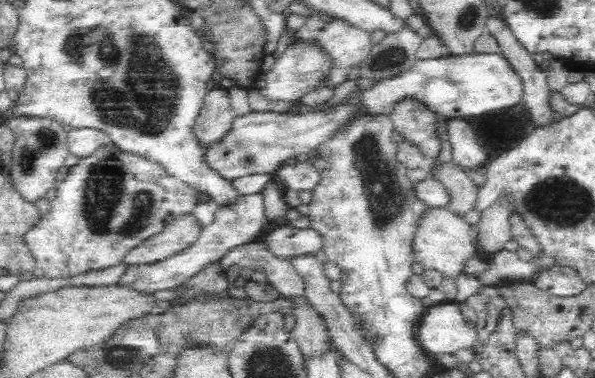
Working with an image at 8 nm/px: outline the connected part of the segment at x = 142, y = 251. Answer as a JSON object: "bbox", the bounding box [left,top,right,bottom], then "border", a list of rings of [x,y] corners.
{"bbox":[122,212,203,264],"border":[[[192,212],[171,219],[167,228],[136,245],[123,257],[122,263],[153,264],[190,248],[199,239],[203,226]]]}

